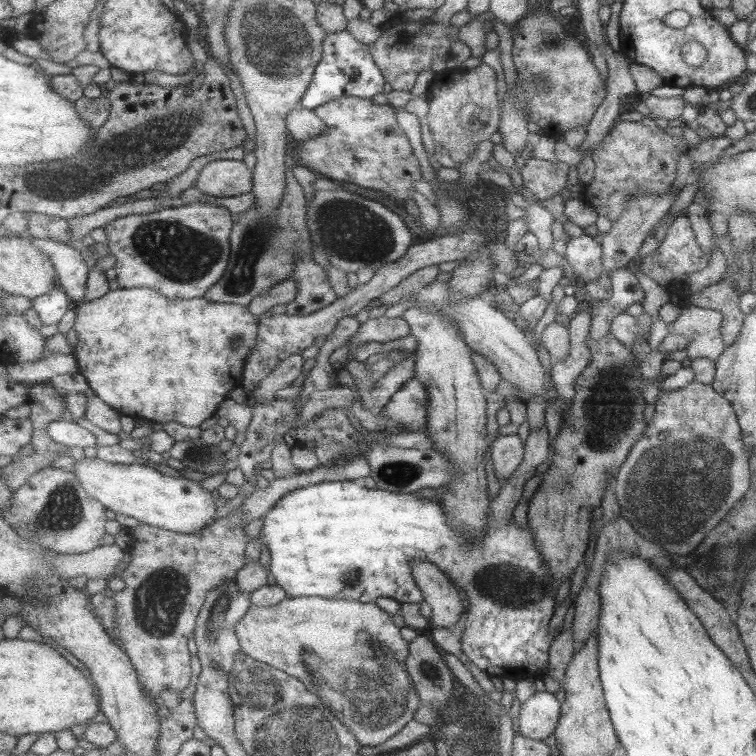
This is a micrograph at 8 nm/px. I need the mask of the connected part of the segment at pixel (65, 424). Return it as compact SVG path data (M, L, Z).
M67 419L51 422L48 425L48 432L56 442L65 444L68 447L81 446L85 449L93 446L98 448L96 434L77 424L76 419L73 422Z

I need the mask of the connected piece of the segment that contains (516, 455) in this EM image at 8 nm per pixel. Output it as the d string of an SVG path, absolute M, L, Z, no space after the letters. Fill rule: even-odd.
M518 433L499 435L491 450L495 465L495 474L501 483L512 478L512 475L523 465L527 444Z

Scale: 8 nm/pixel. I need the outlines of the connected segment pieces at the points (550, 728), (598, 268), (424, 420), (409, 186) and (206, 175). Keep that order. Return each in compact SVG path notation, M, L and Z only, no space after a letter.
M536 691L522 707L520 712L520 733L530 737L532 740L544 740L548 738L556 730L556 727L559 726L559 720L562 718L564 709L560 701L556 699L554 693L546 691Z
M583 234L570 238L567 242L566 258L572 266L573 274L584 285L596 282L604 273L602 266L602 246L592 236Z
M419 378L408 382L397 392L392 402L385 408L387 415L398 425L403 424L409 430L421 430L429 424L429 392Z
M346 95L315 108L315 111L328 123L329 131L312 140L294 142L299 165L338 181L387 192L403 207L406 198L413 200L414 185L424 183L424 174L393 105L389 102L376 104L372 99Z
M220 159L202 170L196 187L216 197L235 197L248 194L255 188L255 170L241 160Z

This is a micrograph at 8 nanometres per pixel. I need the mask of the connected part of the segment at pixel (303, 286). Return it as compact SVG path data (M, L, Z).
M313 257L300 259L292 278L298 281L300 292L296 301L287 305L287 314L312 315L339 300L340 296L334 288L329 271Z

